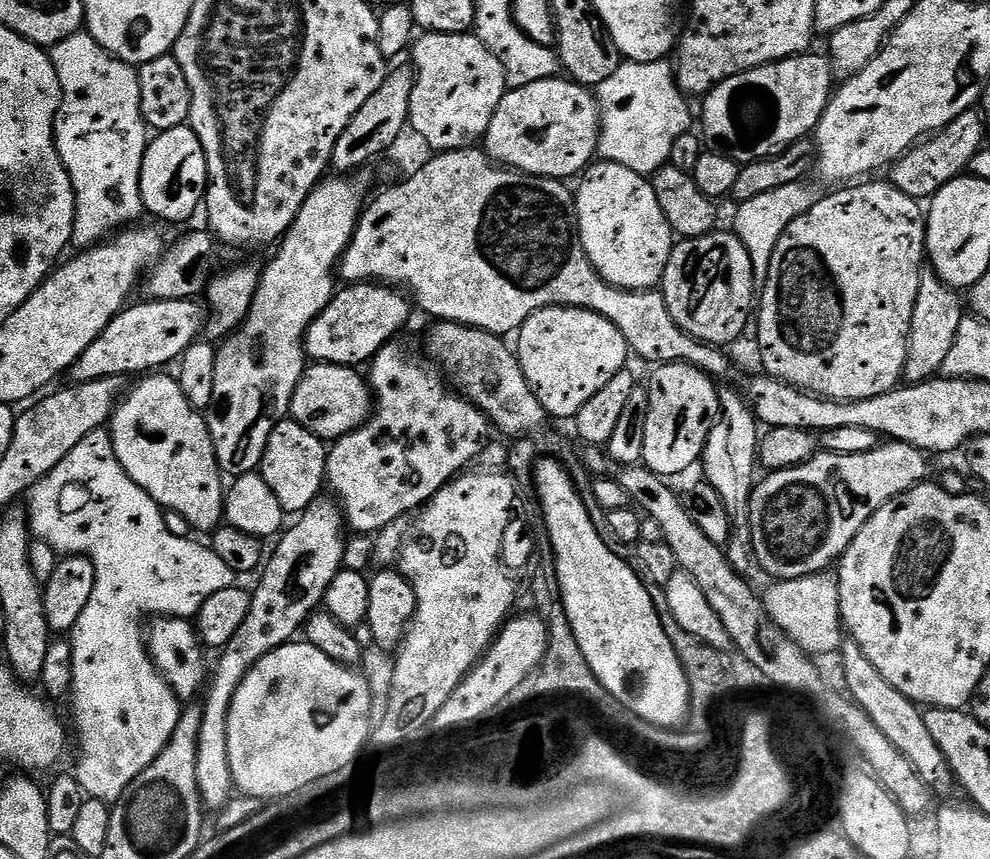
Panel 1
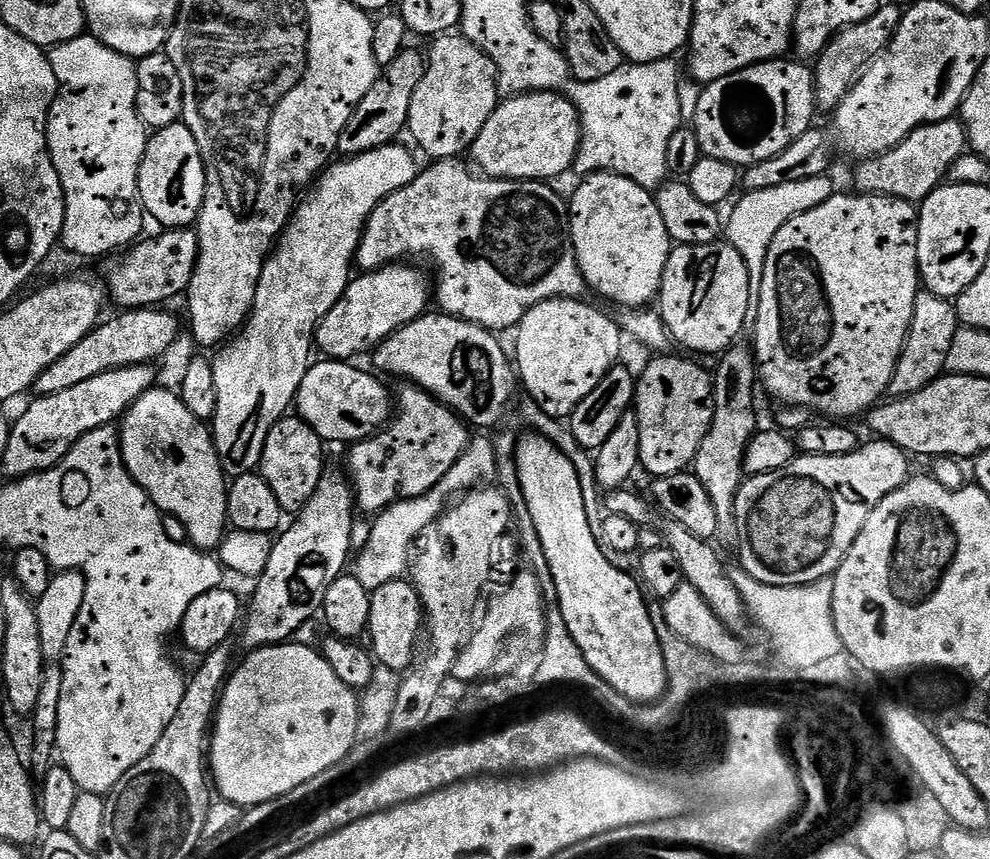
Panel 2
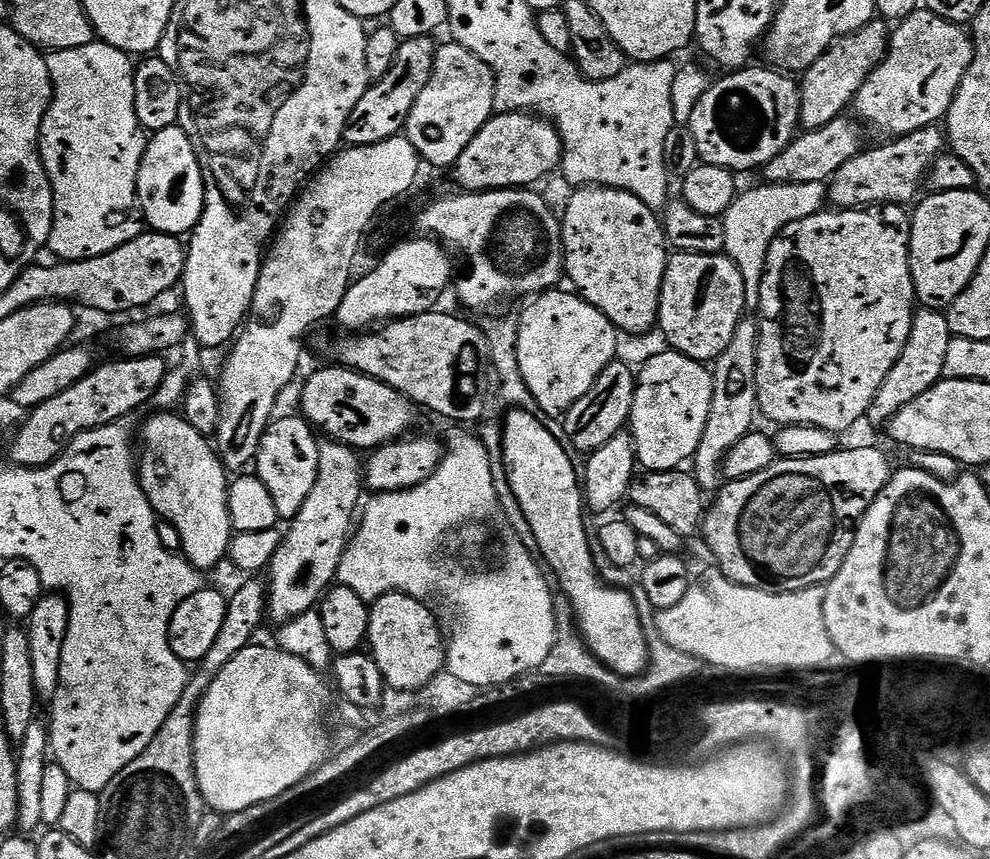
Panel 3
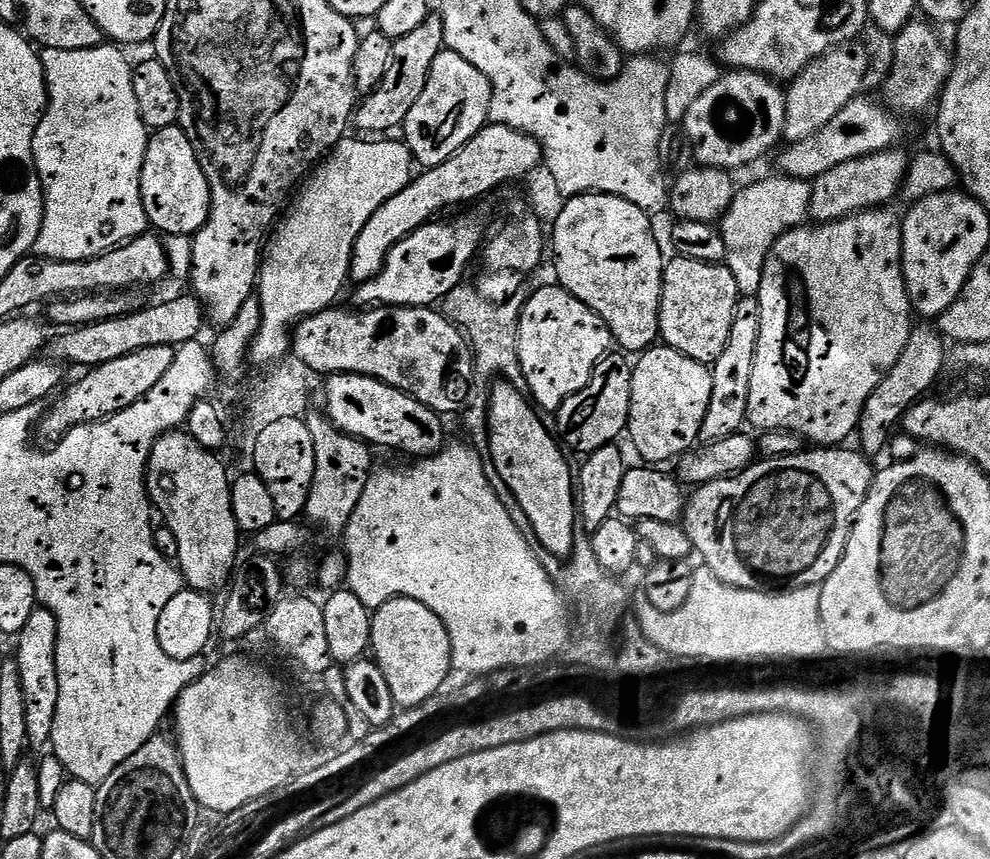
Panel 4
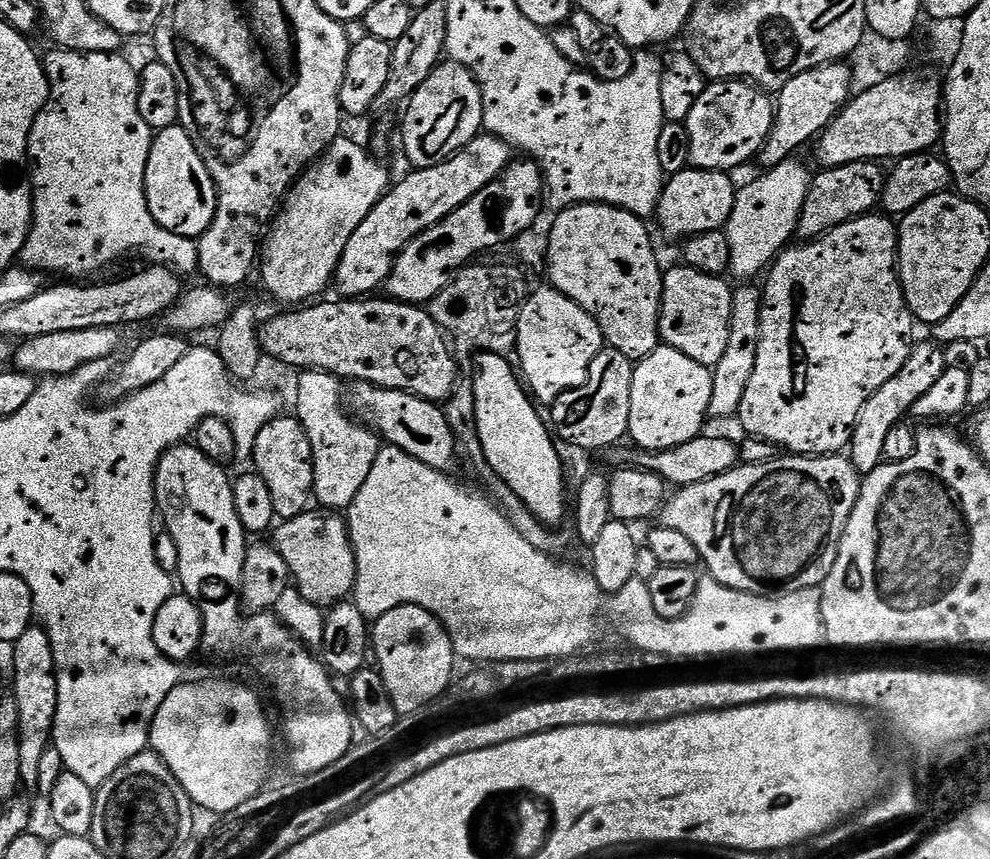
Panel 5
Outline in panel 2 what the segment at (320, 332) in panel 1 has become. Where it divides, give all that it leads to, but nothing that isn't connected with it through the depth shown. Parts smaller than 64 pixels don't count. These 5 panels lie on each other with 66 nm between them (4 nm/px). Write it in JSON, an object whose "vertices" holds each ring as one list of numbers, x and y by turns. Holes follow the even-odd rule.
{"vertices":[[401,262,349,279,348,289,334,310,330,310,330,314,320,320,314,337,315,347,319,351,321,348,327,359,348,362,356,358,352,356,371,353,387,336,425,315,429,311,430,280,416,268,419,267]]}

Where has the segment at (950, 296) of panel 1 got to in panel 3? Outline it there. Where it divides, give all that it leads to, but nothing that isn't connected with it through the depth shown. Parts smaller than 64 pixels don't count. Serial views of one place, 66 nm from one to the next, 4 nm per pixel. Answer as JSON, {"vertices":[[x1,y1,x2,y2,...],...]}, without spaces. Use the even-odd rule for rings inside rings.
{"vertices":[[921,307,912,317,910,338,898,362,894,362,890,374,886,374,886,382,882,382,882,386,878,386,878,394,874,394,874,402,866,417,867,423,887,426,894,418,894,414,902,410,902,406,914,402,918,394,926,394,930,386,937,384,943,377,946,366,946,349,950,347,953,338,950,322,943,311]]}

